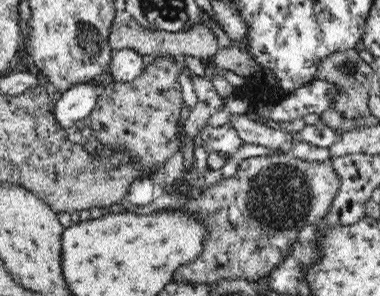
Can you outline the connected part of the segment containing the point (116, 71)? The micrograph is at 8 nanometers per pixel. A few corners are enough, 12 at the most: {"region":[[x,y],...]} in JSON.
{"region":[[132,49],[112,52],[106,73],[111,84],[124,85],[145,67]]}

